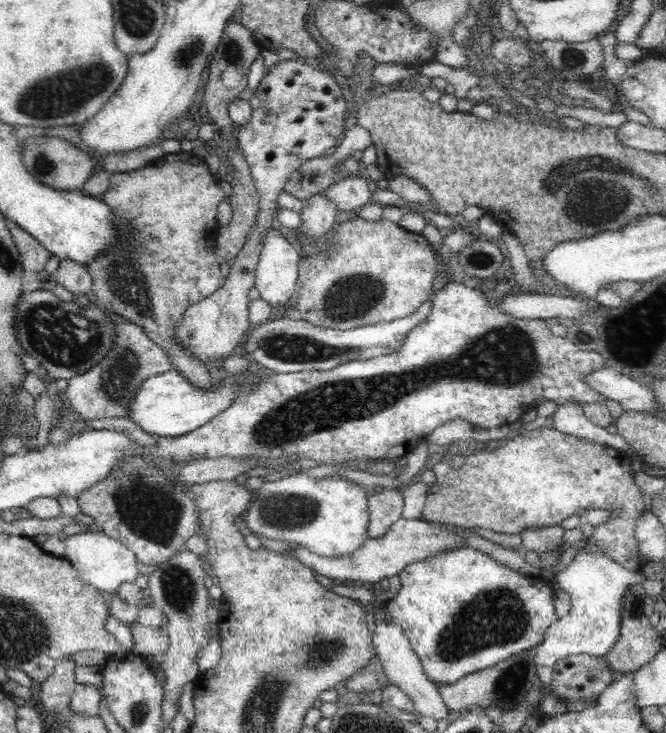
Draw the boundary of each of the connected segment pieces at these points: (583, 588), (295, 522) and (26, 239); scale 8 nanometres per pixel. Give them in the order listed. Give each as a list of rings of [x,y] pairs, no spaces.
[[[584,548],[576,552],[568,566],[561,570],[551,582],[556,590],[570,597],[570,612],[568,616],[558,618],[548,628],[542,642],[536,646],[536,654],[534,654],[538,686],[546,694],[546,700],[540,704],[540,710],[549,715],[562,714],[567,710],[564,701],[553,691],[553,670],[556,662],[581,654],[604,657],[614,646],[620,632],[620,606],[622,606],[624,592],[628,590],[630,584],[647,580],[643,572],[630,572],[601,552],[584,550]]]
[[[288,476],[280,480],[266,481],[266,484],[254,492],[254,498],[248,504],[244,521],[248,524],[251,533],[258,533],[268,539],[281,541],[292,546],[303,547],[318,556],[326,558],[336,558],[354,553],[358,547],[367,540],[368,524],[368,504],[366,504],[366,494],[340,478],[322,478],[314,480],[308,476]]]
[[[8,221],[7,229],[11,232],[13,241],[20,253],[20,264],[24,270],[30,272],[40,272],[44,270],[46,260],[51,253],[36,240],[30,233],[16,225],[13,221]]]

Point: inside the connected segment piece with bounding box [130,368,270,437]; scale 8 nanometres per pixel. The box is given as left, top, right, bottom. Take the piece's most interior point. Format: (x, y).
(167, 405)

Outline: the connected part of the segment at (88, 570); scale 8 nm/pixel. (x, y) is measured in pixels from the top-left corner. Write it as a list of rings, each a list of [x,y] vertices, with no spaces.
[[[87,529],[68,532],[63,541],[66,558],[78,571],[79,577],[96,590],[117,592],[118,587],[124,582],[135,582],[139,575],[136,567],[136,555],[120,542],[109,538],[104,533],[94,534]]]

